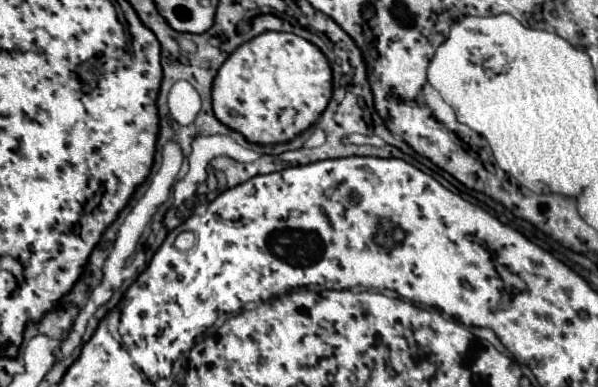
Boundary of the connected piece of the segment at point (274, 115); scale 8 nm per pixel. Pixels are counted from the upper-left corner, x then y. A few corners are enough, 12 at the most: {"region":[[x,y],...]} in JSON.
{"region":[[265,31],[213,83],[219,121],[263,145],[317,123],[331,67]]}

